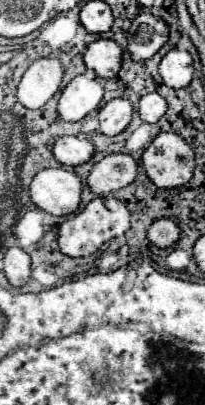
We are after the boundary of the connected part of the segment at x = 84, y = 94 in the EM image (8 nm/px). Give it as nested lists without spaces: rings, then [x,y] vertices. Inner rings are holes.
[[[88,70],[80,76],[76,76],[64,90],[58,102],[58,114],[66,122],[78,122],[86,114],[98,108],[102,100],[102,86],[96,78],[94,70]]]

